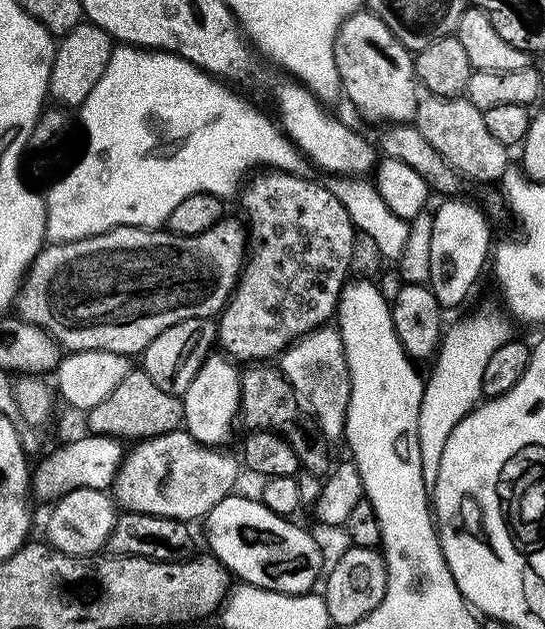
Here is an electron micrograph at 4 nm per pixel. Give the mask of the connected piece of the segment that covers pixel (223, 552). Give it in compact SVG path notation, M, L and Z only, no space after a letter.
M239 492L231 493L225 500L221 500L221 504L217 504L217 508L213 508L208 512L205 519L205 525L207 525L207 542L211 545L210 553L218 562L222 563L227 570L230 570L232 575L234 575L240 583L248 586L256 586L257 588L265 588L273 592L281 592L282 594L309 594L316 589L315 581L317 581L318 578L320 581L321 575L324 573L325 562L323 566L323 550L319 547L318 540L315 539L309 531L302 530L302 528L295 523L295 520L292 520L290 517L283 517L277 512L271 511L258 497L242 498Z

